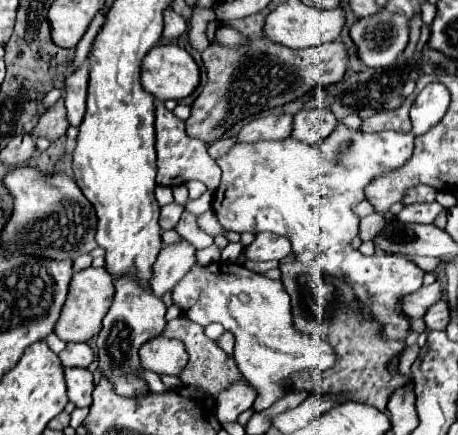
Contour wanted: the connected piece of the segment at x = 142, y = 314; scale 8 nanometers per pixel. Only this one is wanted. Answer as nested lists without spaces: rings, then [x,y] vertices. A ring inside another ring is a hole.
[[[122,277],[114,281],[116,295],[112,301],[112,307],[108,315],[104,317],[104,327],[98,333],[96,339],[96,357],[98,357],[98,371],[102,377],[112,381],[114,391],[118,395],[138,399],[146,397],[150,393],[146,379],[142,377],[142,363],[140,363],[140,347],[146,341],[152,341],[154,337],[162,335],[162,329],[166,327],[166,305],[152,293],[140,289],[134,279]]]

